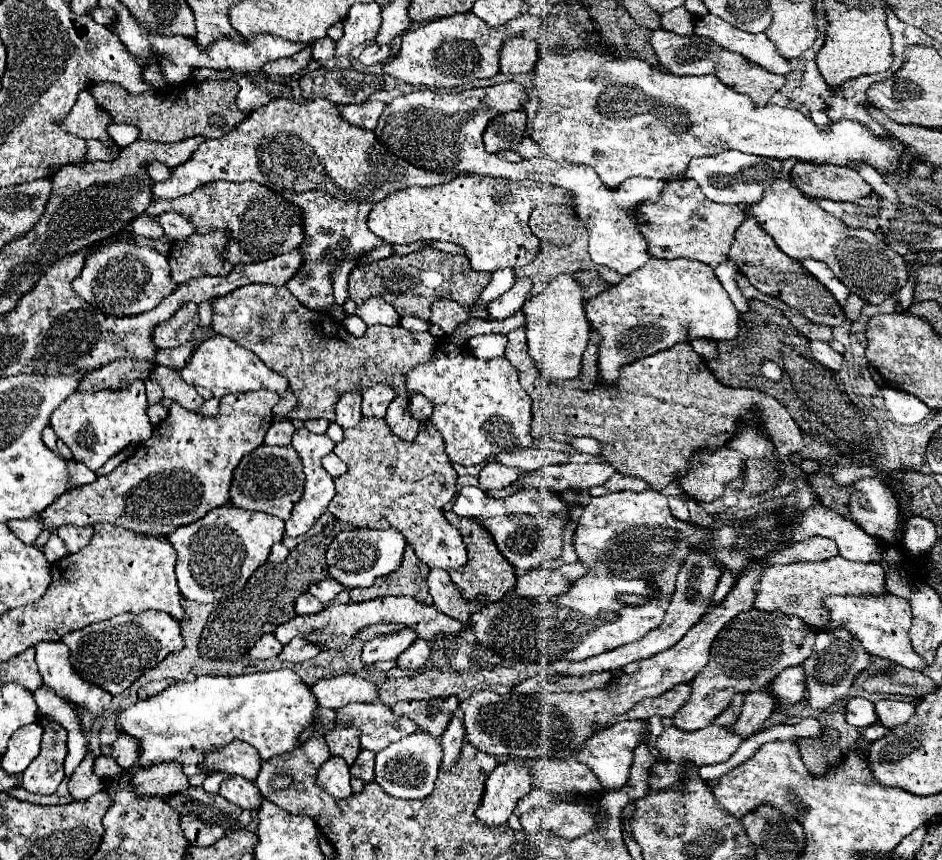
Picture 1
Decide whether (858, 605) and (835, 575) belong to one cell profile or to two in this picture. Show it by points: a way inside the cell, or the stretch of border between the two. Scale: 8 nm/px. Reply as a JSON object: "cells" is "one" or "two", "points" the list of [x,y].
{"cells":"two","points":[[810,626],[825,626],[825,623],[829,621],[829,615],[821,607],[821,601],[826,596],[877,596],[881,593],[887,593]]}

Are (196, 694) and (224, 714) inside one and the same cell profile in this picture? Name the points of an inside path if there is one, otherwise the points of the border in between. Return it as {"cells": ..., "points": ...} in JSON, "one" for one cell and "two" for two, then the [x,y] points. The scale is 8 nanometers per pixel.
{"cells":"one","points":[[210,707]]}

